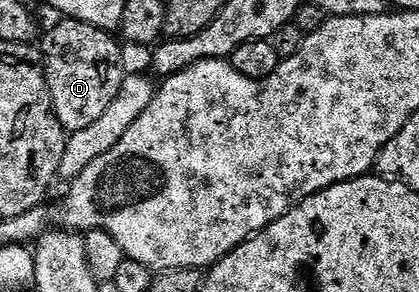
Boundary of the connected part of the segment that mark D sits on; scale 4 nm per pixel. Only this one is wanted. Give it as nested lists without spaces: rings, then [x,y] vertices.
[[[65,18],[58,26],[50,28],[43,45],[45,79],[55,116],[69,134],[95,124],[95,120],[107,112],[111,100],[119,96],[127,69],[121,63],[121,50],[116,41],[110,31],[74,18]]]

